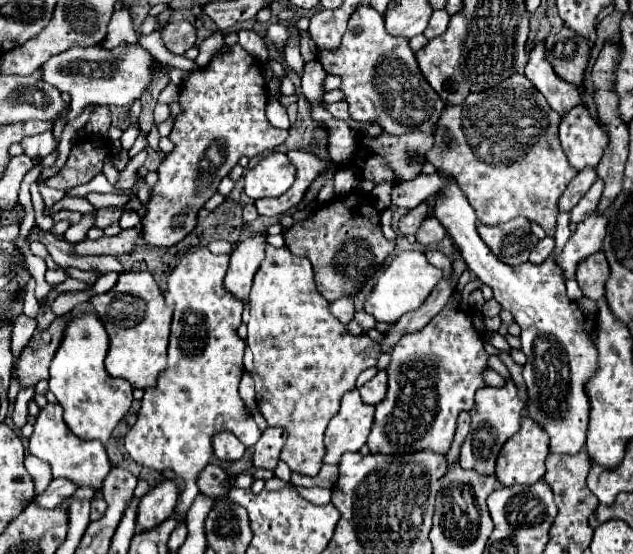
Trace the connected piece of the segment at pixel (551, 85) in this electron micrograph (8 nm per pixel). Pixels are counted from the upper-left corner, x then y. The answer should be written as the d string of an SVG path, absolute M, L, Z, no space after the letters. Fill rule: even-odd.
M539 42L533 52L529 54L529 64L525 68L525 76L533 82L533 86L547 98L549 106L559 114L571 110L579 104L579 90L577 86L557 78L553 66L545 58L545 42Z

